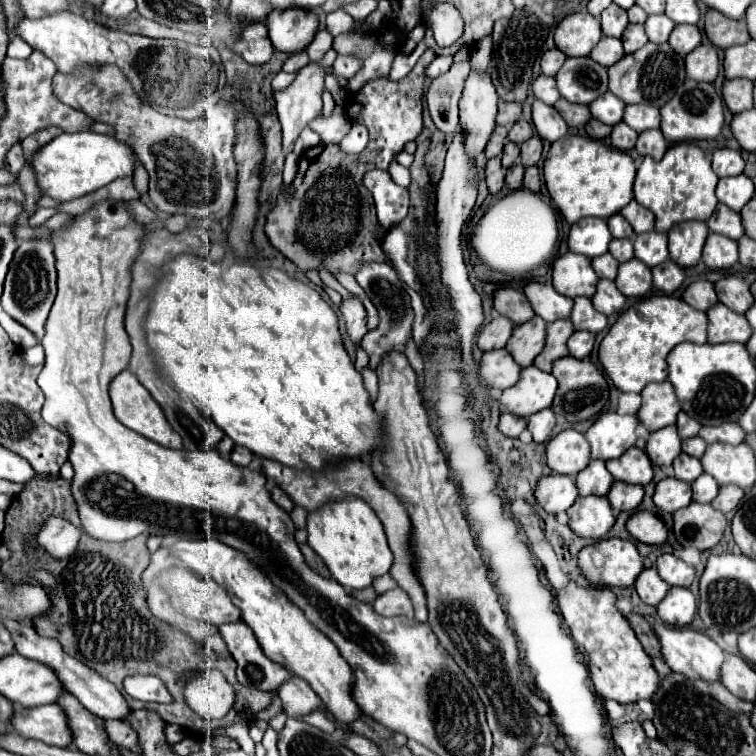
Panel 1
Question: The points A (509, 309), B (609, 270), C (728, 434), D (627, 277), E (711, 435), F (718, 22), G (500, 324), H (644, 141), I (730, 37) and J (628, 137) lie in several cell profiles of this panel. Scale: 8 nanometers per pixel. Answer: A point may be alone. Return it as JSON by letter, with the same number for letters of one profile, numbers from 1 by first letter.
{"A":1,"B":2,"C":3,"D":4,"E":3,"F":5,"G":6,"H":7,"I":5,"J":8}

